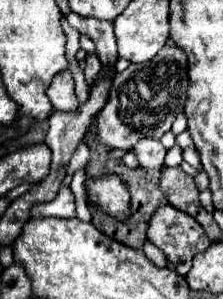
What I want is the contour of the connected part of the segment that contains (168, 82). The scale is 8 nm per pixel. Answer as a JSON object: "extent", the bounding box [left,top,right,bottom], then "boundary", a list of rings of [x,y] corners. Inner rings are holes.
{"extent":[95,43,189,151],"boundary":[[[169,43],[169,47],[163,47],[155,59],[147,63],[131,63],[123,73],[117,73],[107,105],[95,117],[95,141],[127,151],[143,137],[161,139],[163,133],[171,129],[177,115],[183,113],[189,87],[187,67],[187,53]]]}

